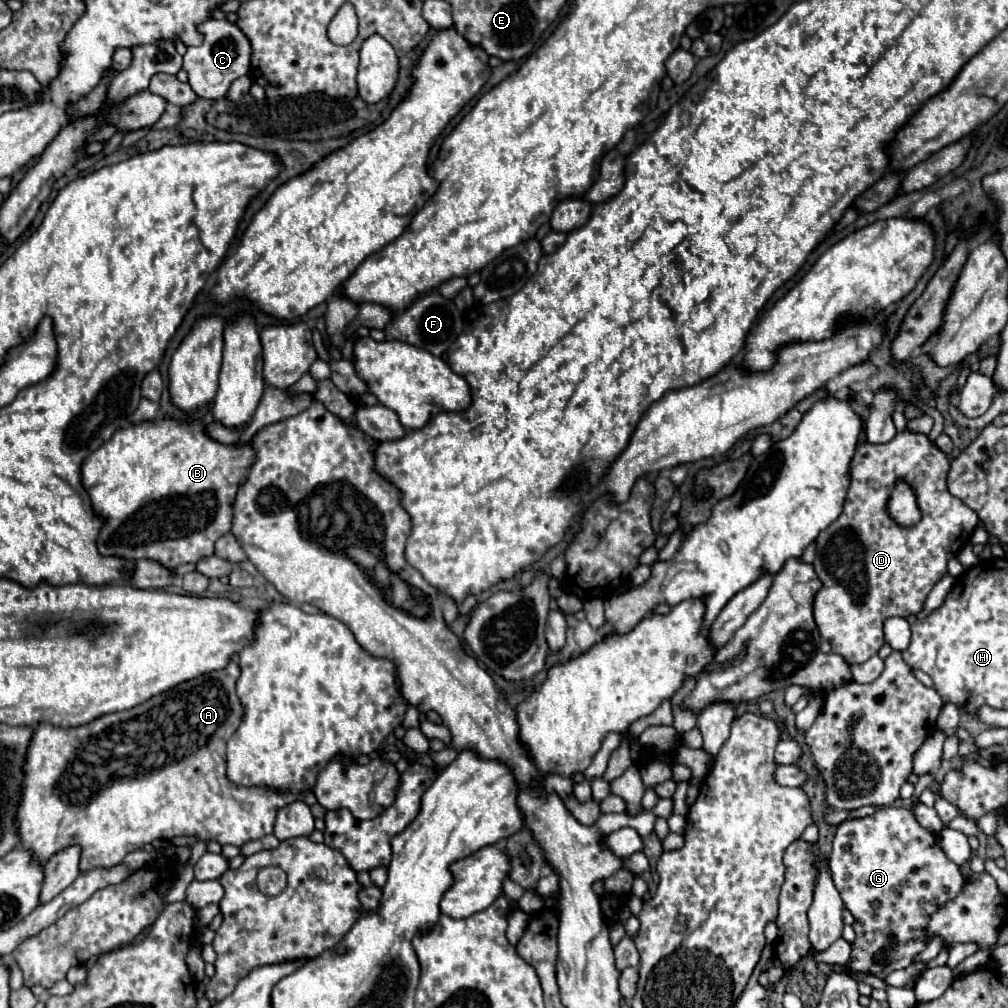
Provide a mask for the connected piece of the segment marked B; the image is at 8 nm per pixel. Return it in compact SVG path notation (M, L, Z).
M163 417L163 419L157 419L157 421L143 421L143 423L137 423L137 425L129 425L125 429L119 429L113 435L113 439L109 439L97 451L93 451L93 455L89 455L83 463L83 467L81 467L81 481L83 481L83 487L89 491L89 497L91 497L95 511L101 517L107 517L107 523L103 525L103 529L97 537L97 547L99 547L101 555L119 555L119 557L135 559L135 561L137 559L157 559L159 563L165 563L165 567L169 567L169 569L179 567L183 563L197 563L199 559L213 555L215 553L215 541L221 535L231 531L231 523L233 523L233 503L231 501L235 501L239 487L247 481L255 459L257 459L257 455L255 455L251 441L247 445L237 445L237 443L223 445L223 443L215 441L213 437L209 437L207 427L201 419L191 421L191 423L183 423L183 421L177 421L177 419L171 419L171 417Z

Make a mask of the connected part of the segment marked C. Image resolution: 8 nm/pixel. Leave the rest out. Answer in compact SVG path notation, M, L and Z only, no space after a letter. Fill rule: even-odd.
M205 21L199 31L203 33L203 43L199 47L189 47L183 57L183 69L189 75L191 89L203 99L219 99L225 97L231 83L241 75L249 73L249 63L253 55L253 47L247 35L231 21Z

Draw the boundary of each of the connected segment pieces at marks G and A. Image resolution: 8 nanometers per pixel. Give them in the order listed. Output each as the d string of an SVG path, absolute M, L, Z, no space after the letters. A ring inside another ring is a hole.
M879 807L869 817L843 821L833 839L829 869L845 907L855 917L855 941L851 945L849 967L833 965L833 969L851 977L855 973L865 973L885 979L891 971L909 967L913 957L927 947L927 925L931 915L945 907L947 901L955 899L965 885L961 869L943 853L937 835L923 829L913 811L901 807Z
M233 659L229 663L229 667L225 671L215 671L191 681L185 681L161 695L151 697L149 701L127 709L127 711L117 711L117 713L109 713L109 715L101 715L95 721L81 725L81 727L57 727L53 723L39 723L33 735L33 743L29 747L29 759L25 763L25 799L19 805L17 811L17 821L19 821L19 831L21 831L21 845L25 849L31 849L37 859L41 863L45 863L53 853L69 847L71 843L79 843L83 853L81 853L81 871L93 869L93 867L113 867L117 863L121 863L121 859L133 851L133 849L143 849L145 843L151 843L155 839L175 839L181 835L199 835L201 841L219 841L221 845L237 845L241 847L247 841L253 839L261 839L269 833L273 833L273 823L275 823L275 815L281 807L285 807L287 803L291 803L293 799L299 799L299 795L281 795L269 789L261 789L261 787L235 787L233 783L229 783L227 775L225 775L225 745L227 739L235 733L235 729L241 723L243 717L243 707L235 695L235 681L239 677L239 665Z

